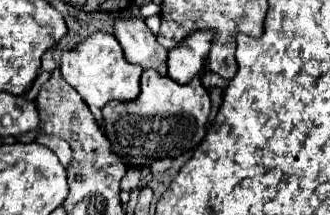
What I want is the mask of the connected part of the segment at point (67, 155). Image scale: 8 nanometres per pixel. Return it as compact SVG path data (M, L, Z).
M39 133L35 143L39 145L45 145L49 147L61 161L63 167L69 167L71 161L73 161L73 151L71 151L71 145L67 141L63 141L61 137L55 137L55 135L47 135L47 133Z

